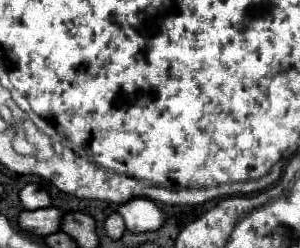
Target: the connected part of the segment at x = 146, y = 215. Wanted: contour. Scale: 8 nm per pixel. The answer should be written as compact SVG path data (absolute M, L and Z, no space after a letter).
M134 198L132 202L126 202L118 208L122 214L126 228L130 232L154 232L160 230L166 222L166 212L160 210L154 202L148 202L146 198Z

